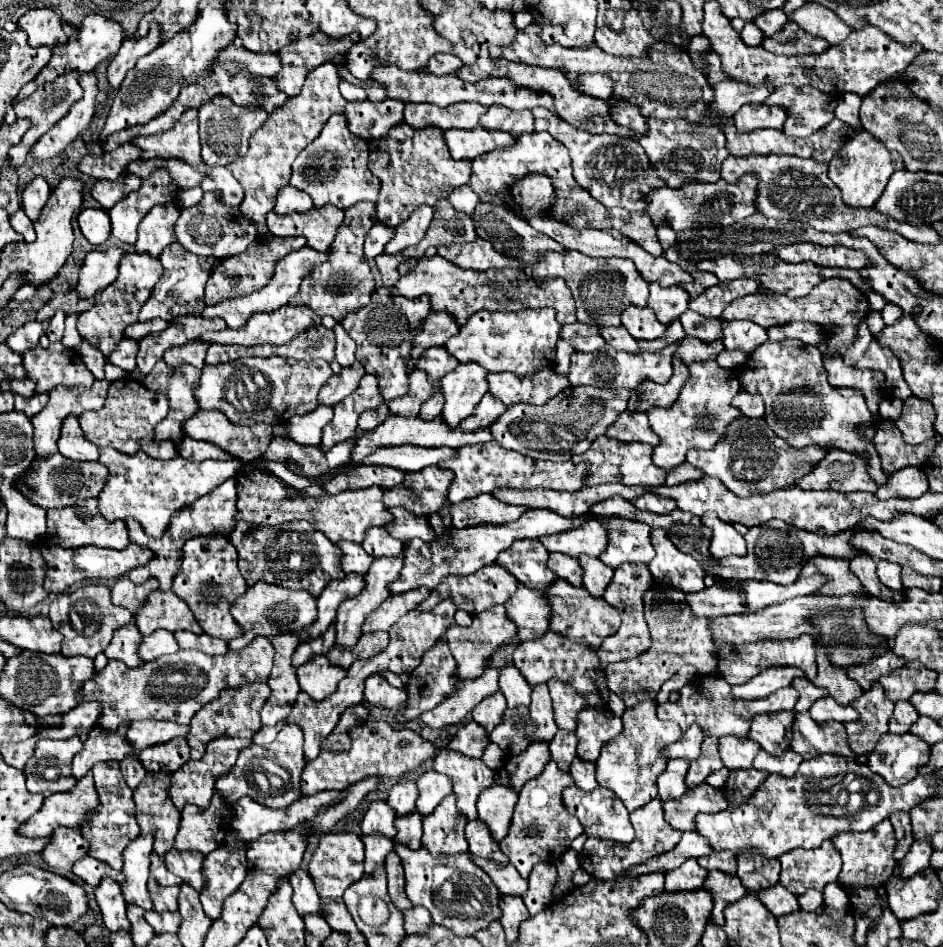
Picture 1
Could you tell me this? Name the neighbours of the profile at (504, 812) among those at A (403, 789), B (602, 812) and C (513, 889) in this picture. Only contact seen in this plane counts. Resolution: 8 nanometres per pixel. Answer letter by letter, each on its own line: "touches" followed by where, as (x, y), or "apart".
A: apart
B: apart
C: apart

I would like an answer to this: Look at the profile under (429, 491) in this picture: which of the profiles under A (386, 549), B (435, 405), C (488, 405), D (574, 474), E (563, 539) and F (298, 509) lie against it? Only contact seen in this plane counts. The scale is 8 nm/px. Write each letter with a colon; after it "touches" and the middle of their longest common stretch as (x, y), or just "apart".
A: apart
B: apart
C: apart
D: touches (451, 482)
E: apart
F: touches (384, 501)

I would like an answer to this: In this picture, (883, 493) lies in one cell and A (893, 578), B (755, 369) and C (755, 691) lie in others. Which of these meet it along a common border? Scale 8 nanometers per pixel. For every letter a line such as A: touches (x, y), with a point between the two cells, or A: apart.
A: apart
B: touches (886, 483)
C: apart

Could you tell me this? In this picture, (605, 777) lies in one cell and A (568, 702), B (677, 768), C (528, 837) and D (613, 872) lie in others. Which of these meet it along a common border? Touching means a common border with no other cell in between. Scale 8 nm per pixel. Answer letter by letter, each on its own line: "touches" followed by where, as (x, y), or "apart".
A: apart
B: touches (657, 778)
C: apart
D: touches (643, 805)

